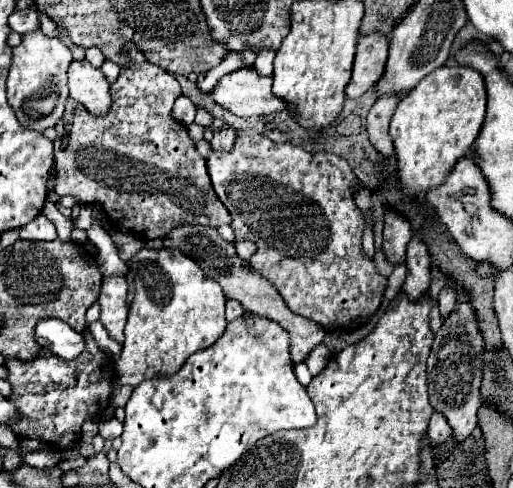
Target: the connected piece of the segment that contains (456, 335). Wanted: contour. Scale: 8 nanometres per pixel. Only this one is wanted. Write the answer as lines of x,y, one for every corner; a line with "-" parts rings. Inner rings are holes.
461,302
435,334
435,342
427,360
429,402
437,412
445,416
445,420
453,428
453,438
457,440
457,444
465,442
477,426
477,410
481,406
481,360
483,336
477,328
477,316
469,302

